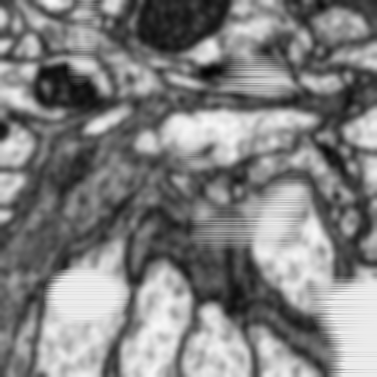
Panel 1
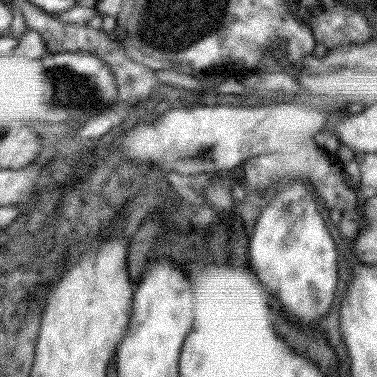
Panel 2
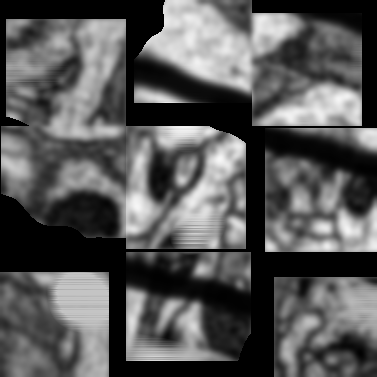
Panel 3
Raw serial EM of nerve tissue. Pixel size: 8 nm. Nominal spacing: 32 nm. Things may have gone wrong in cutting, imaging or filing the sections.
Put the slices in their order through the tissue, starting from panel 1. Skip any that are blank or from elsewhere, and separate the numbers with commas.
1, 2, 3

